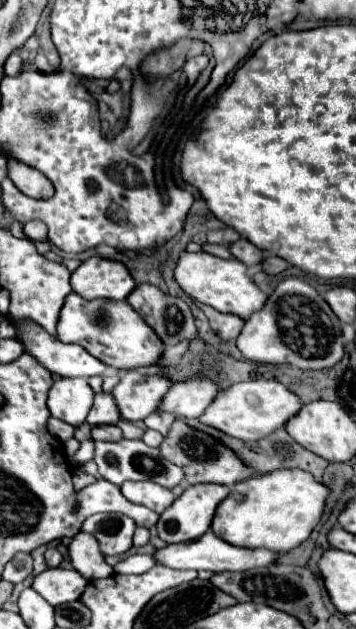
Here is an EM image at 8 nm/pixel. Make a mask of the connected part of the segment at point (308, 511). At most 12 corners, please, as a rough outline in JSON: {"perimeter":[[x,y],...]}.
{"perimeter":[[281,469],[233,485],[211,529],[235,547],[287,553],[329,489]]}

